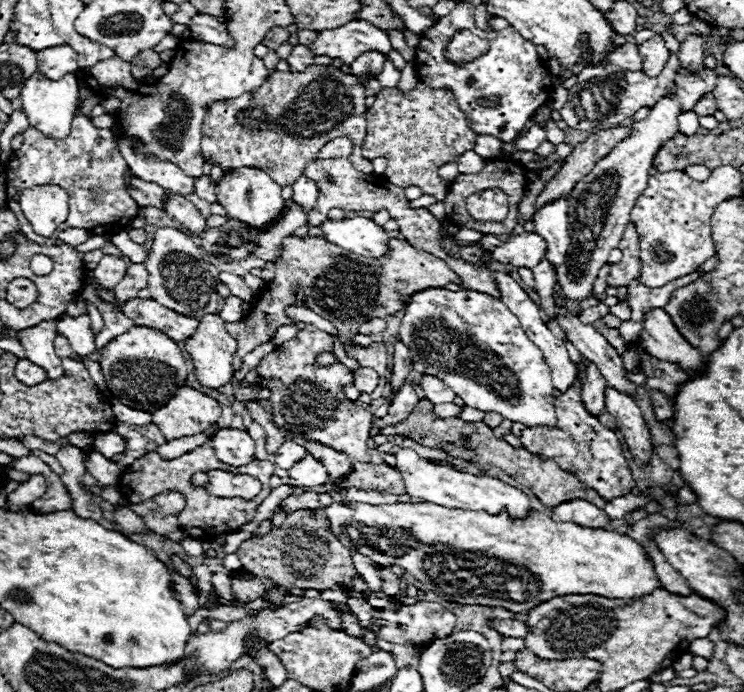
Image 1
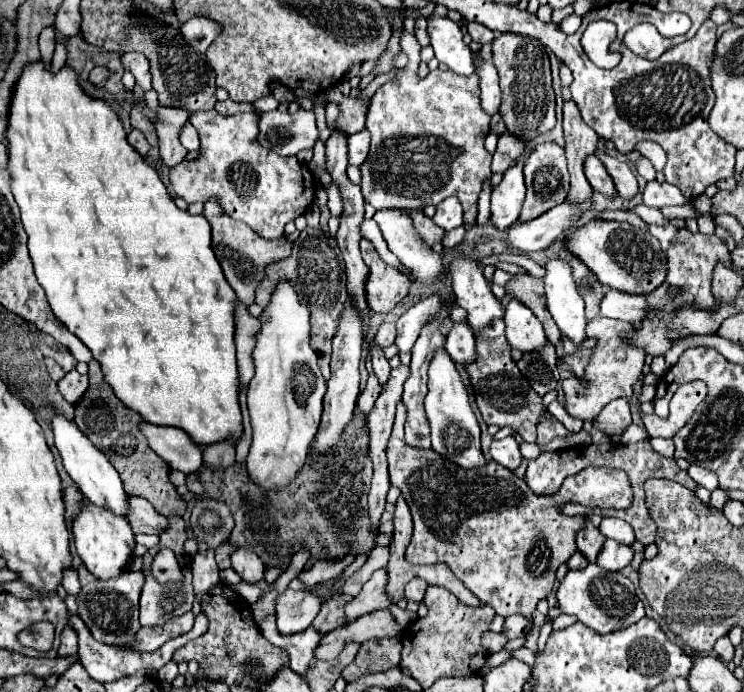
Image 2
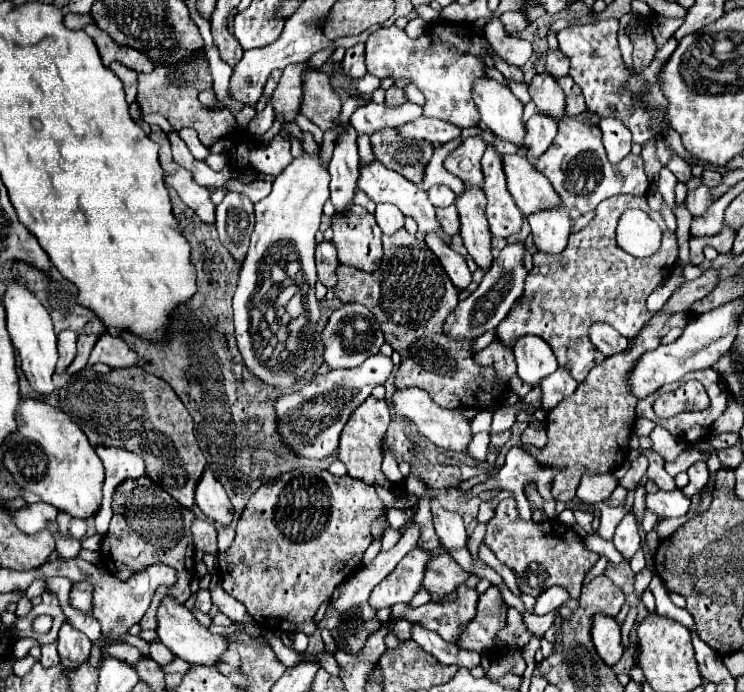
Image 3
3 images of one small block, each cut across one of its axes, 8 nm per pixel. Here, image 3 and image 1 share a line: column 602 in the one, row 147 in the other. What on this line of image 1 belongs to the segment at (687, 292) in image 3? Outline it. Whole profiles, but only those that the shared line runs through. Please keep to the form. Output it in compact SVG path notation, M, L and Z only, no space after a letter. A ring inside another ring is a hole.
M418 84L412 94L402 94L396 88L382 88L376 94L374 106L366 114L368 126L362 140L362 156L374 160L378 156L388 160L386 172L394 172L394 182L400 188L418 186L424 194L434 196L438 202L446 198L446 186L438 178L438 168L448 162L456 162L466 150L474 148L476 136L464 114L458 110L454 96L446 96L446 90L434 90L426 84Z

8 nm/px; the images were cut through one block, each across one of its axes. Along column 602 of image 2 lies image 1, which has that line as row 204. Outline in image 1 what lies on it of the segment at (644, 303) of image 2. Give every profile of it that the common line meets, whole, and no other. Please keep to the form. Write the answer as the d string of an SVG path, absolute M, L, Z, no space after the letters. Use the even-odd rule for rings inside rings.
M300 176L296 182L294 182L294 202L298 206L302 206L306 212L310 212L314 206L316 206L316 200L318 200L318 188L314 182L310 182L310 178L306 176Z

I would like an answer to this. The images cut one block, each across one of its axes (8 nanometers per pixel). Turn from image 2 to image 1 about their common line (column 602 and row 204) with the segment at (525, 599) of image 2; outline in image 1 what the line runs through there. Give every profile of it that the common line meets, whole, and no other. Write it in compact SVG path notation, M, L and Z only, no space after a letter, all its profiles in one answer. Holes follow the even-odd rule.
M498 188L488 189L472 194L466 206L474 220L499 222L508 214L508 196Z

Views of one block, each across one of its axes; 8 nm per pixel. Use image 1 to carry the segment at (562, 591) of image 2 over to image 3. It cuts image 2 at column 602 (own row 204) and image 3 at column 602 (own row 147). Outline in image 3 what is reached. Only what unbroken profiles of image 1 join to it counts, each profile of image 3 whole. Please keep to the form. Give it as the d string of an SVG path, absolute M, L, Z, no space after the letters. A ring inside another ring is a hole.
M598 614L594 618L592 642L596 646L598 656L606 662L606 666L614 666L624 652L622 638L620 638L620 626L610 616L600 616Z

